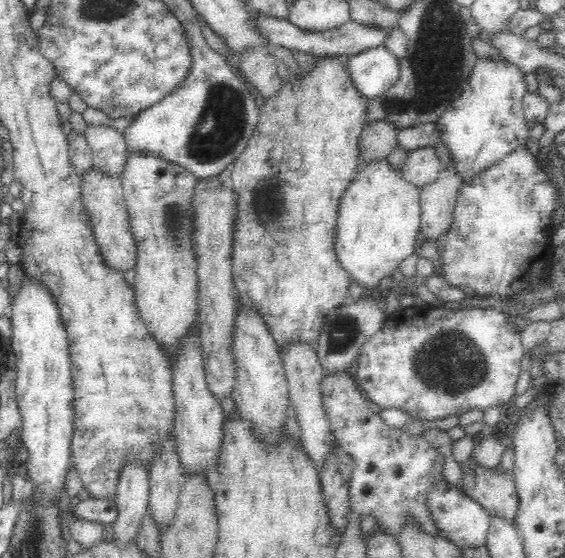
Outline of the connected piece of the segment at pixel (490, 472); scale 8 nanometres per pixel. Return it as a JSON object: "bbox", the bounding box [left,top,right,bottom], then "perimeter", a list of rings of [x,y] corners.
{"bbox":[452,434,519,520],"perimeter":[[[469,434],[452,443],[452,455],[461,467],[460,490],[471,499],[478,501],[490,514],[499,514],[507,520],[513,519],[519,509],[519,494],[512,470],[495,470],[479,463],[475,456],[473,457],[474,441]]]}

